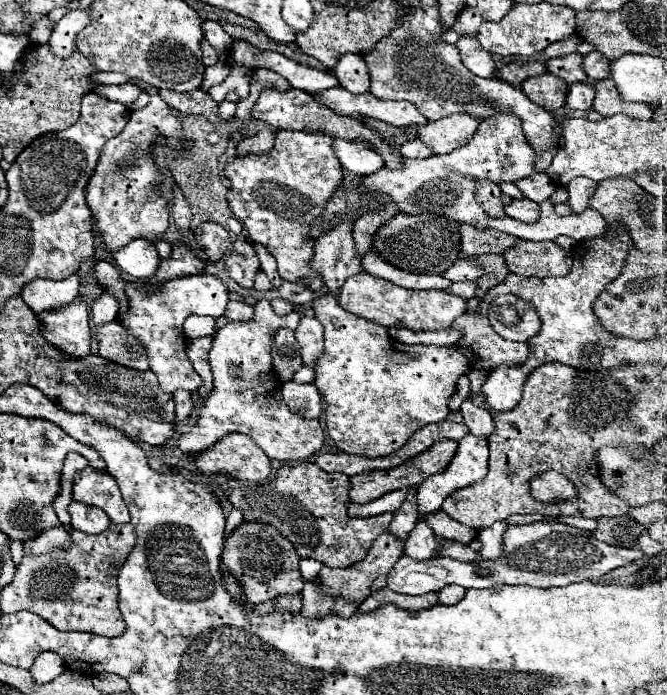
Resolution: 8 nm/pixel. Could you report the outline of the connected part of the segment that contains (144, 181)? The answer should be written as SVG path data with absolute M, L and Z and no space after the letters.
M151 95L149 105L133 111L125 129L105 143L95 173L87 185L87 207L91 209L103 245L111 255L139 237L155 241L169 227L167 199L159 191L163 173L153 159L157 137L181 139L183 119L157 95Z

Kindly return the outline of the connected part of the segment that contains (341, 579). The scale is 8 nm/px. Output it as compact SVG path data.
M381 533L381 537L377 537L377 541L373 541L373 545L363 561L359 561L357 565L345 567L345 569L323 567L317 575L317 585L321 587L321 593L325 593L329 597L341 597L349 603L361 603L371 595L371 587L373 587L373 593L387 587L387 573L401 555L403 555L403 543L397 541L389 533Z

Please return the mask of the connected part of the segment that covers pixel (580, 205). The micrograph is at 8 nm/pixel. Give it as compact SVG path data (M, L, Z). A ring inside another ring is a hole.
M575 177L569 182L567 191L569 194L569 207L575 215L583 213L587 209L587 199L597 189L597 181L586 177Z

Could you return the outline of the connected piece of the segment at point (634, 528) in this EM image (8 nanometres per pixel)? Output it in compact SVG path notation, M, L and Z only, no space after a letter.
M629 515L623 517L601 517L597 519L597 529L593 531L593 537L619 547L635 547L639 535L645 531L641 523L633 521Z

